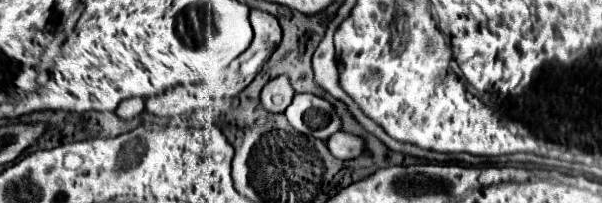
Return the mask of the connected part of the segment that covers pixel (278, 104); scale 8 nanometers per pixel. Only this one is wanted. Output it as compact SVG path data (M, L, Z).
M284 75L276 77L268 85L264 85L264 89L260 93L262 107L272 113L284 113L284 109L292 101L292 97L294 97L294 89L290 87L288 77L284 77Z

